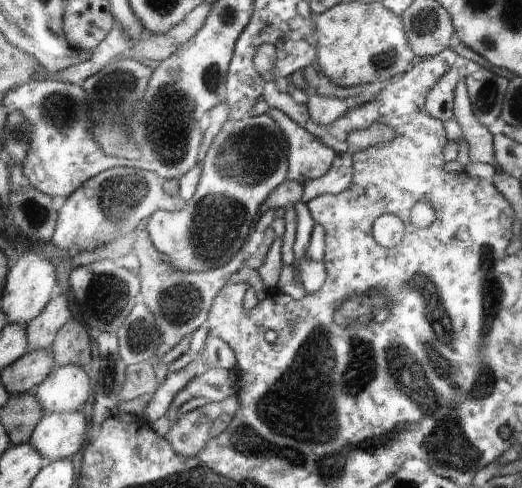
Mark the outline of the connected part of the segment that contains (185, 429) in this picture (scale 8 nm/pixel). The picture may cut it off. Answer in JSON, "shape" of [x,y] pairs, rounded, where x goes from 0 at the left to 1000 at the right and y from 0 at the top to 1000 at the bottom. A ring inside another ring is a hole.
{"shape":[[[444,809],[421,826],[398,826],[383,838],[345,850],[345,863],[337,863],[333,871],[322,867],[318,855],[310,855],[291,875],[331,914],[337,928],[352,939],[375,939],[404,900],[398,895],[402,875],[425,850],[425,842],[446,855],[456,840],[456,814]]]}

